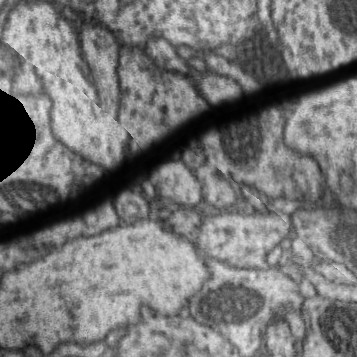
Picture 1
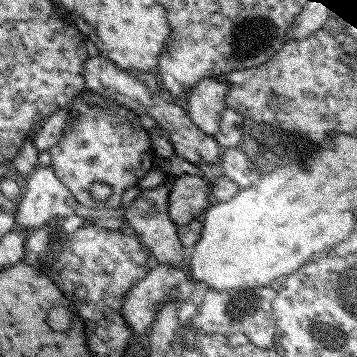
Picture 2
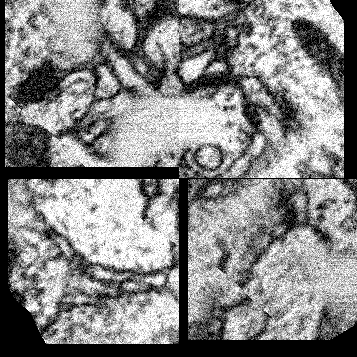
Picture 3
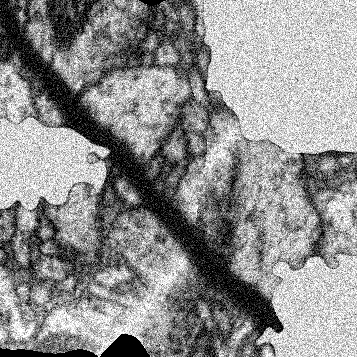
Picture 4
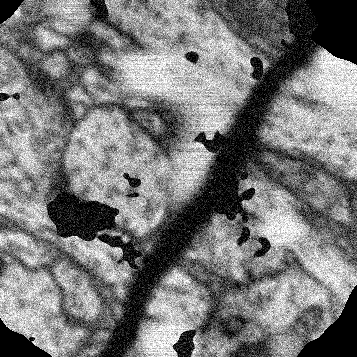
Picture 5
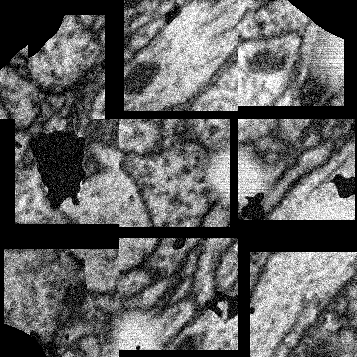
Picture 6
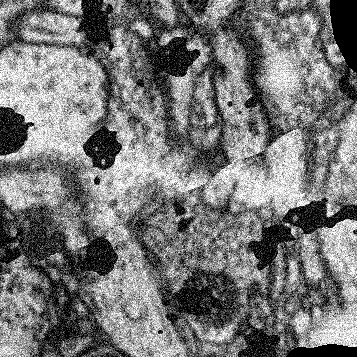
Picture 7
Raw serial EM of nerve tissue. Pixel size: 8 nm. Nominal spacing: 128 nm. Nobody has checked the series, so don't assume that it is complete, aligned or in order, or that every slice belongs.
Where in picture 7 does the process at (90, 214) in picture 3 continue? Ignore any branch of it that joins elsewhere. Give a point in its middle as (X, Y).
(31, 98)

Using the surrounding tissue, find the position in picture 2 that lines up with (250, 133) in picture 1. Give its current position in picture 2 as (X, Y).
(98, 276)

